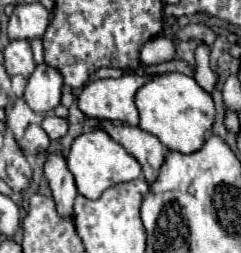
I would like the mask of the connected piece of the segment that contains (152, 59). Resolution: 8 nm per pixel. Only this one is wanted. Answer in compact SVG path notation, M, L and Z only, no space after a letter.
M157 36L157 38L149 40L141 50L141 62L147 64L147 66L161 64L161 62L171 62L171 60L177 60L175 44L173 44L171 38Z

